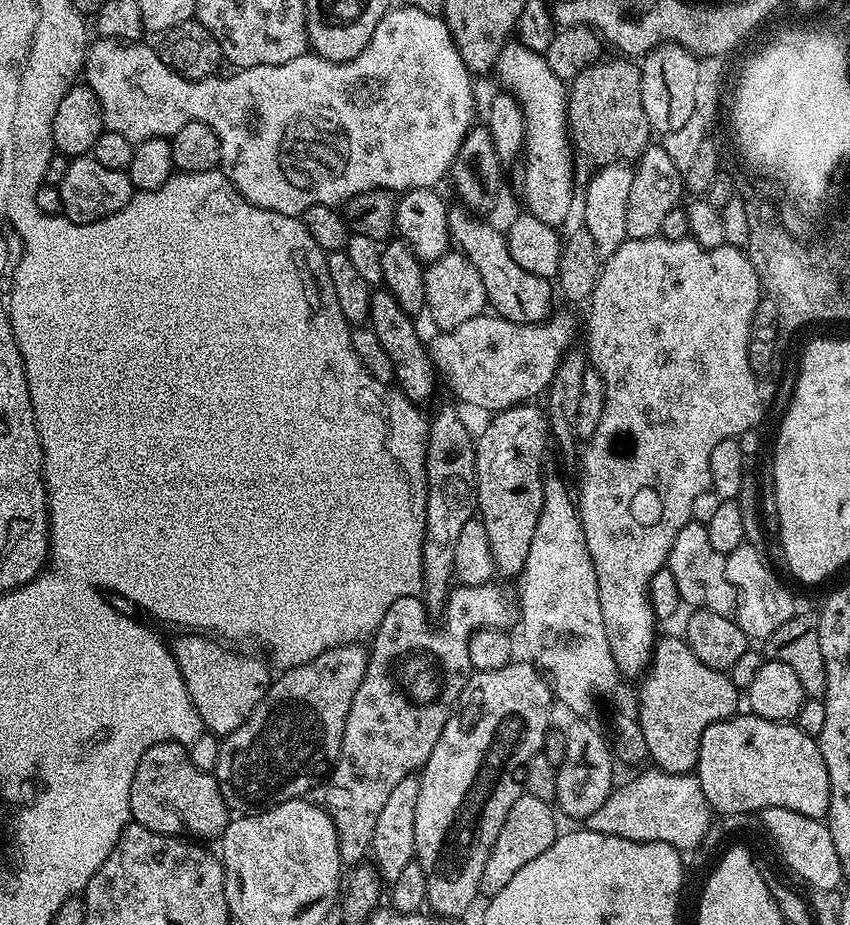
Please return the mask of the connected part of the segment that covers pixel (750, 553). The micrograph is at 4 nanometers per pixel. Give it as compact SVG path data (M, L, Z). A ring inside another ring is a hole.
M745 542L738 546L738 550L727 553L726 574L730 582L736 587L736 611L734 619L741 630L748 635L749 641L763 642L768 639L782 622L796 615L798 605L792 601L788 588L768 569L768 564Z

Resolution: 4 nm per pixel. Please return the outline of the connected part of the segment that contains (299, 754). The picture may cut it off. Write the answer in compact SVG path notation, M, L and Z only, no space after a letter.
M363 643L343 644L318 654L318 658L302 666L281 671L280 677L269 683L268 693L254 706L250 718L218 744L214 775L229 810L236 814L262 812L311 793L331 773L340 757L350 702L354 702L354 694L362 686L367 665L368 648Z

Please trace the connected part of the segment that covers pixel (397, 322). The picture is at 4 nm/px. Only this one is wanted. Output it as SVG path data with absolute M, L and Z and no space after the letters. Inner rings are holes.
M387 290L373 291L372 297L370 298L368 320L370 321L372 332L378 334L378 342L382 342L382 350L386 350L386 358L390 358L392 374L400 391L404 392L415 404L423 405L425 403L424 400L430 399L436 392L438 373L432 365L431 358L428 357L425 341L423 339L420 341L420 332L416 329L417 321L413 317L408 316L406 310L402 310L402 306L398 306L398 298L394 298L394 294L390 294Z

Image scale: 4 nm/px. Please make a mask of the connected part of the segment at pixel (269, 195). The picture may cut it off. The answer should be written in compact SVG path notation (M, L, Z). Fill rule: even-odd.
M393 6L389 8L382 22L374 26L374 34L370 42L353 60L334 61L327 60L315 54L305 54L294 58L285 64L278 66L254 66L253 68L241 68L233 71L233 76L217 74L208 77L207 80L187 80L172 72L170 66L162 62L159 51L145 42L121 42L118 40L97 39L89 47L88 56L84 60L83 79L88 88L94 90L98 102L102 106L105 129L114 134L122 134L122 138L130 138L134 142L149 140L155 136L170 138L182 126L186 126L188 120L206 122L218 134L220 143L219 167L229 182L239 190L242 198L246 198L254 206L262 210L274 210L278 214L295 216L300 218L310 206L326 204L329 206L343 205L354 194L360 194L374 188L386 188L393 194L408 191L409 188L436 188L439 180L449 175L452 163L458 154L462 144L462 138L466 138L468 129L473 127L472 115L476 112L476 100L472 97L473 75L462 62L462 56L456 50L456 44L452 41L450 30L446 22L437 13L418 10L417 8L405 8Z

